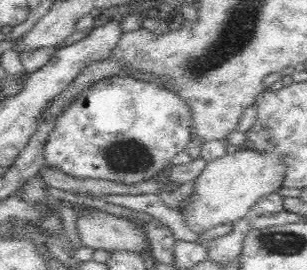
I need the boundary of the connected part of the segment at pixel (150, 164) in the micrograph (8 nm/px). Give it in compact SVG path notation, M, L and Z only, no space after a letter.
M116 74L105 77L105 79L96 80L95 83L83 87L80 95L71 102L71 105L62 113L62 117L58 119L57 126L51 131L46 143L46 165L54 165L57 170L63 170L77 177L96 177L97 179L108 179L109 181L122 181L123 183L137 183L143 180L149 180L157 175L165 167L169 167L175 157L181 151L185 151L185 145L191 138L192 127L194 126L194 112L191 111L191 105L179 96L179 93L173 89L161 87L151 81L143 79L135 79L129 74Z

